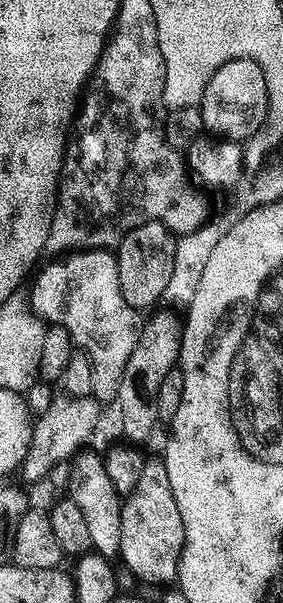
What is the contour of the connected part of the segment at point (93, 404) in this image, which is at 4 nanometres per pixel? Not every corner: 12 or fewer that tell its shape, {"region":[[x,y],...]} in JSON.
{"region":[[97,398],[58,399],[33,419],[20,467],[46,478],[98,426]]}

